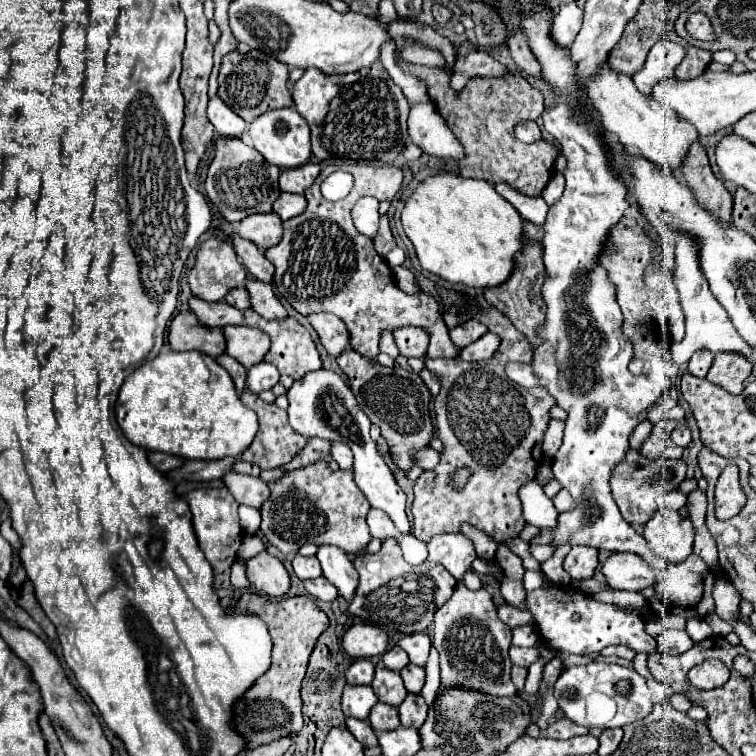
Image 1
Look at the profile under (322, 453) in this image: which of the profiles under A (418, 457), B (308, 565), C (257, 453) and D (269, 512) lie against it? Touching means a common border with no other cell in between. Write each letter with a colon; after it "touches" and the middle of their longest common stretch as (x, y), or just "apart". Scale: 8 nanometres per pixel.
A: apart
B: apart
C: touches (295, 454)
D: touches (307, 465)

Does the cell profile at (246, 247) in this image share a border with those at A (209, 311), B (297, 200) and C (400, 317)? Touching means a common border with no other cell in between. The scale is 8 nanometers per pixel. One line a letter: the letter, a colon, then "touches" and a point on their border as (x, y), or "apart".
A: apart
B: apart
C: touches (273, 265)

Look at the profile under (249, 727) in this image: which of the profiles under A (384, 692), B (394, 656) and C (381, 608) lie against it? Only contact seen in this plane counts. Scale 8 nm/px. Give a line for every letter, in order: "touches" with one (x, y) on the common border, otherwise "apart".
A: apart
B: apart
C: apart

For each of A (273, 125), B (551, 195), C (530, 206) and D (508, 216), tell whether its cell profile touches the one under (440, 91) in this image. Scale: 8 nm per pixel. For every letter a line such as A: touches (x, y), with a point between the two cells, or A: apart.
A: apart
B: touches (547, 183)
C: touches (516, 190)
D: touches (476, 178)

